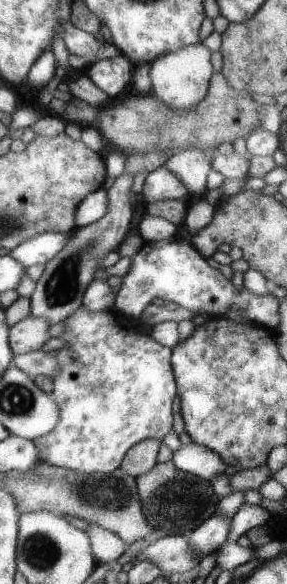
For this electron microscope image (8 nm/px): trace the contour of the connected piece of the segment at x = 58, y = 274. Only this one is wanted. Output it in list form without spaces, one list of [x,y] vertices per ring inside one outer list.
[[[125,172],[115,179],[108,189],[107,212],[90,225],[75,228],[67,244],[49,262],[46,262],[42,276],[36,282],[30,296],[30,314],[46,318],[51,326],[64,321],[82,305],[84,292],[90,282],[96,278],[95,272],[101,267],[100,262],[130,234],[134,208],[130,204],[130,188],[135,179]]]

